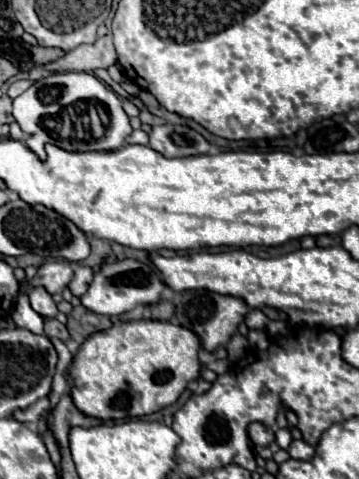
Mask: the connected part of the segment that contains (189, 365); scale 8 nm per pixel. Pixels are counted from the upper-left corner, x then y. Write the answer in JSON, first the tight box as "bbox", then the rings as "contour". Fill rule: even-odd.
{"bbox":[69,320,199,420],"contour":[[[133,320],[121,322],[117,328],[111,326],[111,330],[103,330],[87,338],[87,342],[83,342],[79,348],[79,354],[73,358],[73,364],[69,368],[69,378],[73,380],[73,402],[79,406],[79,410],[83,410],[83,414],[101,420],[123,420],[127,416],[153,414],[165,406],[171,406],[187,388],[187,384],[199,378],[199,350],[199,336],[185,326],[175,326],[171,322]]]}

